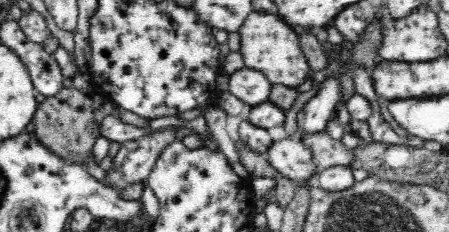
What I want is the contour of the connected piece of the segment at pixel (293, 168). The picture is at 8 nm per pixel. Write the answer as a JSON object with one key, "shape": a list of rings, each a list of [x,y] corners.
{"shape":[[[298,136],[271,140],[264,154],[277,174],[297,182],[317,171],[312,161],[312,149]]]}

